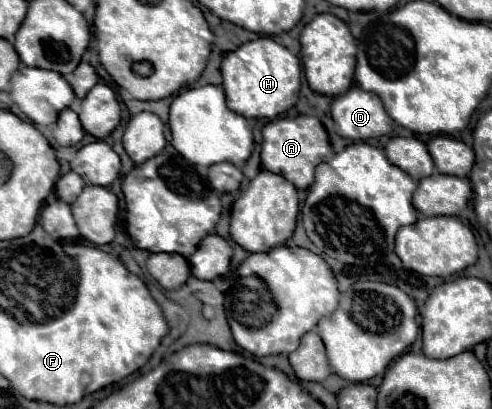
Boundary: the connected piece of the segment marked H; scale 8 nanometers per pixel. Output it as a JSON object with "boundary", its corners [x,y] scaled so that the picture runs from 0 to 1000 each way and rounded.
{"boundary":[[[524,93],[463,127],[451,147],[451,186],[467,269],[500,289],[561,289],[593,264],[610,230],[610,152],[585,117],[553,93]]]}

